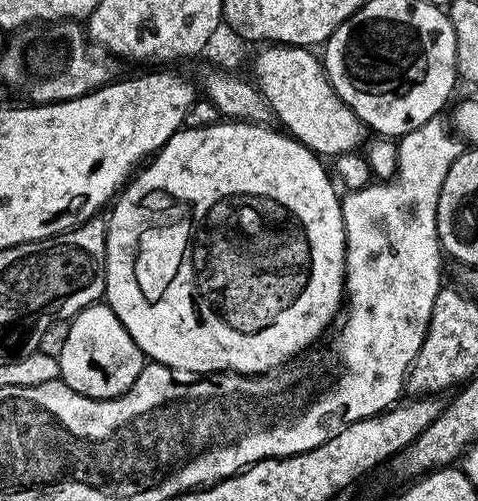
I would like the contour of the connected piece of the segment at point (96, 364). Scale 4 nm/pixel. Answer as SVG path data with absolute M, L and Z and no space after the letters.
M98 302L85 308L68 321L65 341L61 344L61 383L79 394L96 400L121 396L139 378L147 363L137 343L127 334L123 322L110 310L108 303Z

